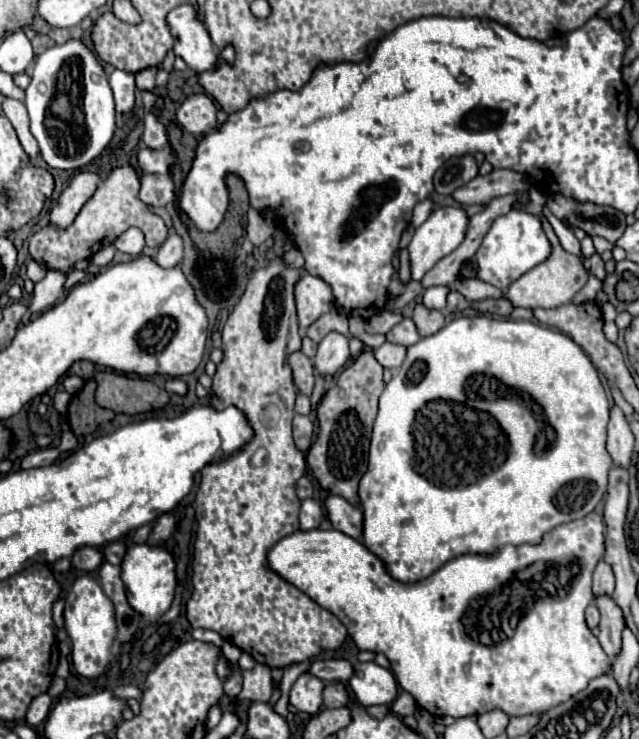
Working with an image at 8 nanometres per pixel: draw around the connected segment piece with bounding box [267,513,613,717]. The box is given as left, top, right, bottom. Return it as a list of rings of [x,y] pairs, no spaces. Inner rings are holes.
[[[589,513],[583,519],[569,521],[569,523],[555,527],[553,531],[549,531],[543,537],[543,541],[539,545],[519,545],[519,547],[503,545],[501,551],[495,555],[461,555],[461,557],[447,561],[441,569],[437,569],[427,579],[421,579],[415,583],[401,583],[401,581],[393,579],[387,573],[383,561],[375,553],[371,553],[361,541],[347,537],[345,533],[335,531],[335,529],[331,529],[331,531],[325,531],[325,529],[295,531],[293,535],[287,535],[277,545],[273,545],[267,559],[269,559],[269,567],[275,573],[279,573],[283,579],[293,583],[295,587],[299,587],[303,593],[307,593],[313,601],[323,605],[327,611],[335,613],[335,617],[339,617],[339,621],[343,621],[343,625],[347,627],[353,641],[357,641],[357,647],[361,651],[383,653],[391,661],[391,671],[393,671],[395,679],[399,681],[399,685],[407,693],[411,693],[415,697],[419,707],[423,707],[431,713],[437,713],[441,717],[445,717],[445,715],[469,717],[473,713],[481,715],[491,709],[503,709],[509,717],[515,717],[515,715],[547,711],[549,707],[555,707],[555,705],[571,699],[581,689],[585,689],[591,679],[611,673],[611,667],[613,667],[611,657],[607,657],[603,653],[597,637],[589,631],[589,627],[585,623],[585,609],[593,601],[591,575],[593,575],[595,565],[603,559],[603,549],[605,549],[605,535],[603,533],[605,533],[603,519],[597,513]]]

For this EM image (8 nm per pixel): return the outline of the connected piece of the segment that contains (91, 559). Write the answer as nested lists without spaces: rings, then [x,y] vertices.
[[[79,547],[73,557],[71,557],[71,563],[81,569],[81,571],[87,571],[87,573],[93,573],[99,569],[99,565],[103,563],[103,555],[99,553],[99,549],[95,547]]]

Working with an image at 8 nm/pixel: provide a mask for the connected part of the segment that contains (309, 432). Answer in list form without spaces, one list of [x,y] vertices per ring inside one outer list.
[[[295,415],[293,419],[293,441],[301,453],[305,453],[311,445],[313,437],[313,421],[305,415]]]

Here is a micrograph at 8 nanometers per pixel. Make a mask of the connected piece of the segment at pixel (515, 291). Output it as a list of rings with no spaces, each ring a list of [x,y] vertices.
[[[531,187],[531,191],[529,191],[529,203],[521,205],[521,209],[527,209],[529,213],[535,213],[541,219],[541,223],[545,225],[545,231],[547,231],[547,235],[549,235],[549,239],[553,243],[553,253],[549,255],[547,261],[543,261],[541,265],[533,267],[529,273],[525,273],[523,277],[519,277],[517,281],[513,281],[507,287],[507,291],[503,295],[513,303],[513,307],[527,307],[527,309],[537,309],[537,307],[553,309],[553,307],[561,307],[561,305],[569,303],[575,297],[575,293],[587,283],[587,277],[589,277],[587,271],[585,271],[585,267],[583,267],[583,259],[577,257],[577,255],[569,255],[559,245],[557,235],[553,233],[553,229],[547,223],[547,219],[541,215],[543,203],[545,203],[545,193],[539,191],[539,189],[535,189],[535,187]]]

